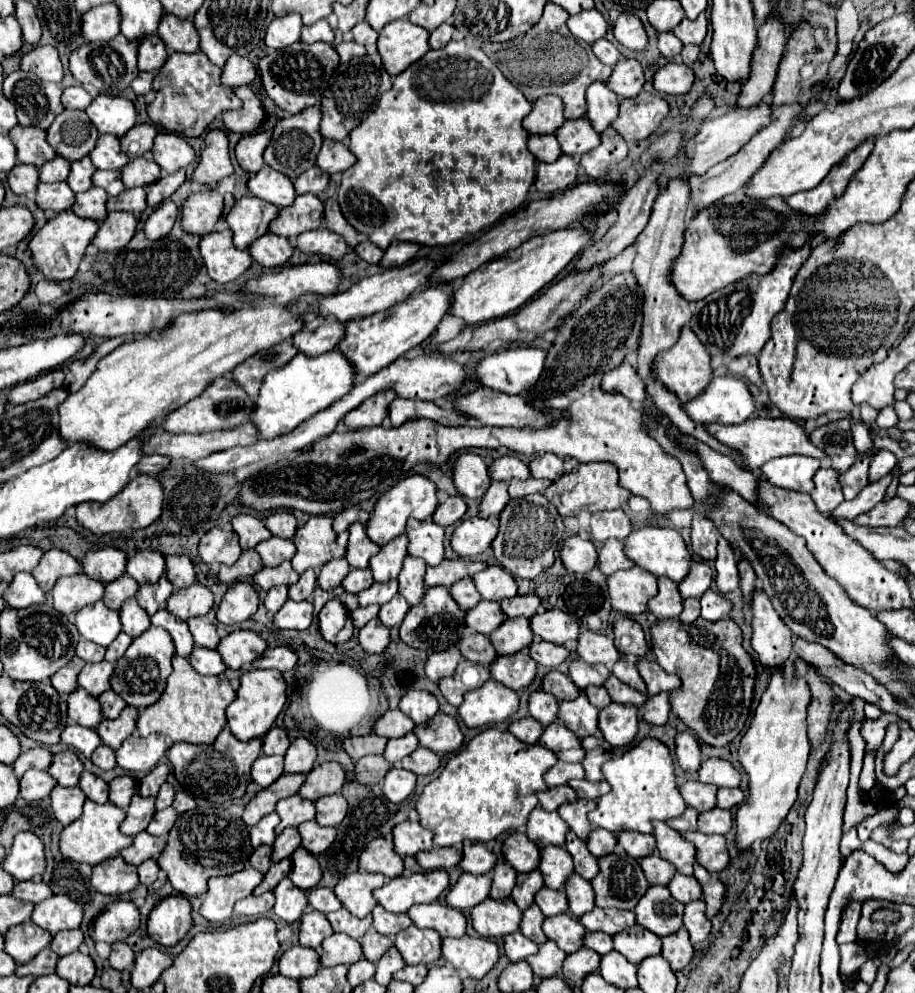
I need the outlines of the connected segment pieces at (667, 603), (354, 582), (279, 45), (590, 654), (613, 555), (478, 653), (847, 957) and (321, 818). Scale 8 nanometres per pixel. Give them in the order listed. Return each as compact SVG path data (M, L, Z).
M658 578L658 596L652 598L652 602L648 604L648 610L658 620L678 618L682 612L682 602L684 598L678 592L678 584L668 578Z
M368 568L366 570L350 570L350 576L342 582L344 590L350 594L358 594L366 586L372 586L372 584L374 584L374 578L372 578L372 572Z
M296 12L286 14L284 18L274 18L266 30L266 46L270 50L282 50L298 42L302 26L302 16Z
M582 630L578 638L578 656L588 664L614 664L620 658L614 640L606 634Z
M616 538L608 540L598 552L598 568L608 576L618 570L630 570L632 566L634 562L624 554L624 544Z
M472 632L472 634L464 634L464 638L460 640L460 652L466 660L470 662L478 662L482 666L490 666L496 660L496 650L490 642L488 636Z
M856 943L839 945L840 976L848 976L858 970L866 961L865 948Z
M342 794L324 796L316 802L316 822L320 826L340 826L348 812L348 802Z

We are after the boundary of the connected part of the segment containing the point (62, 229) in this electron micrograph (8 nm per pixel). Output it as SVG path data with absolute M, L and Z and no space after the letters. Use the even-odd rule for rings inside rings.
M72 210L68 212L60 212L56 214L56 218L48 220L30 240L30 250L34 256L36 266L42 270L42 274L50 280L62 282L62 280L70 280L76 272L78 272L78 264L88 248L88 244L92 242L92 238L96 236L100 224L96 220L88 220L88 218L80 218L76 216Z

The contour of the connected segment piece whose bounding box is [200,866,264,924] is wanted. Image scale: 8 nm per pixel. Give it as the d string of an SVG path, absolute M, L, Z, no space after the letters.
M246 866L246 870L232 876L212 878L212 882L208 882L208 892L202 898L200 914L212 924L222 924L232 916L234 904L250 896L262 878L262 872L254 870L252 866Z

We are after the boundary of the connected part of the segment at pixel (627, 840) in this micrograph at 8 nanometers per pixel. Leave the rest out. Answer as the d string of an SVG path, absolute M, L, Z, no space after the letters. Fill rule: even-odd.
M622 832L618 836L618 844L634 858L644 858L654 854L656 840L652 834L636 834L636 832Z

